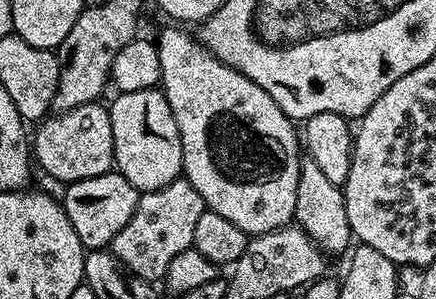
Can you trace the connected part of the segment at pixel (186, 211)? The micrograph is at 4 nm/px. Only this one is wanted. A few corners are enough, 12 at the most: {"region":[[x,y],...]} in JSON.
{"region":[[186,179],[140,193],[110,251],[163,282],[205,211]]}

